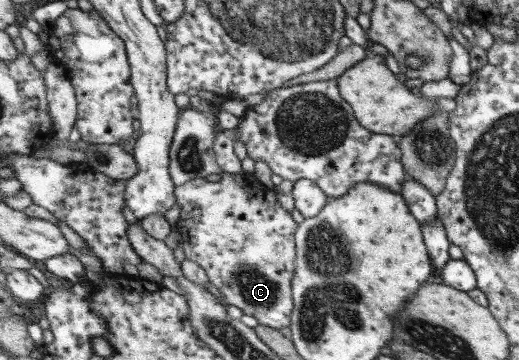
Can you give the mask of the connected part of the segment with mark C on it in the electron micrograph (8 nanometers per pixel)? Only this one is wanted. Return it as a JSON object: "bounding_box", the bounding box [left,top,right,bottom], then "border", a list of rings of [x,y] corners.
{"bounding_box":[175,172,300,329],"border":[[[221,172],[220,175],[222,177],[217,182],[197,178],[176,186],[181,219],[175,226],[182,237],[181,246],[185,257],[191,258],[206,270],[211,283],[225,296],[227,305],[236,306],[247,316],[253,316],[258,323],[268,325],[272,329],[290,328],[294,312],[292,282],[298,256],[296,231],[300,223],[293,219],[289,210],[281,207],[281,202],[269,197],[273,195],[273,188],[269,189],[263,183],[259,201],[259,181],[253,173]]]}

